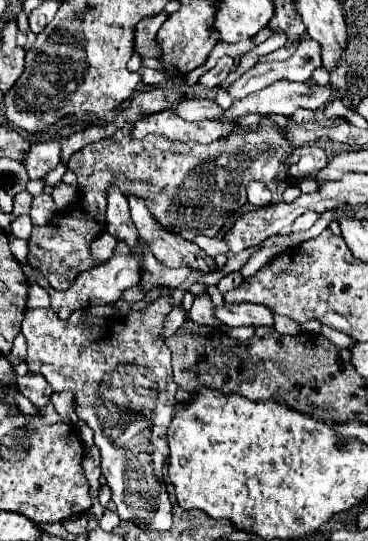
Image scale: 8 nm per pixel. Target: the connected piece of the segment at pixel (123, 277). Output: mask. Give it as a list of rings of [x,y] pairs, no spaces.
[[[118,241],[116,249],[114,249],[114,255],[112,255],[104,265],[100,265],[98,269],[90,269],[90,271],[86,271],[86,273],[80,273],[80,275],[74,279],[74,283],[72,283],[72,287],[70,287],[68,291],[54,291],[54,289],[46,283],[44,277],[38,279],[38,285],[44,287],[44,289],[48,289],[50,307],[56,311],[56,315],[58,315],[60,319],[68,319],[74,311],[78,311],[78,309],[88,309],[88,307],[90,307],[90,301],[98,301],[98,305],[110,305],[110,303],[118,301],[126,289],[138,285],[138,279],[140,279],[140,275],[138,275],[138,261],[132,257],[132,253],[130,253],[130,249],[126,247],[126,243]]]

